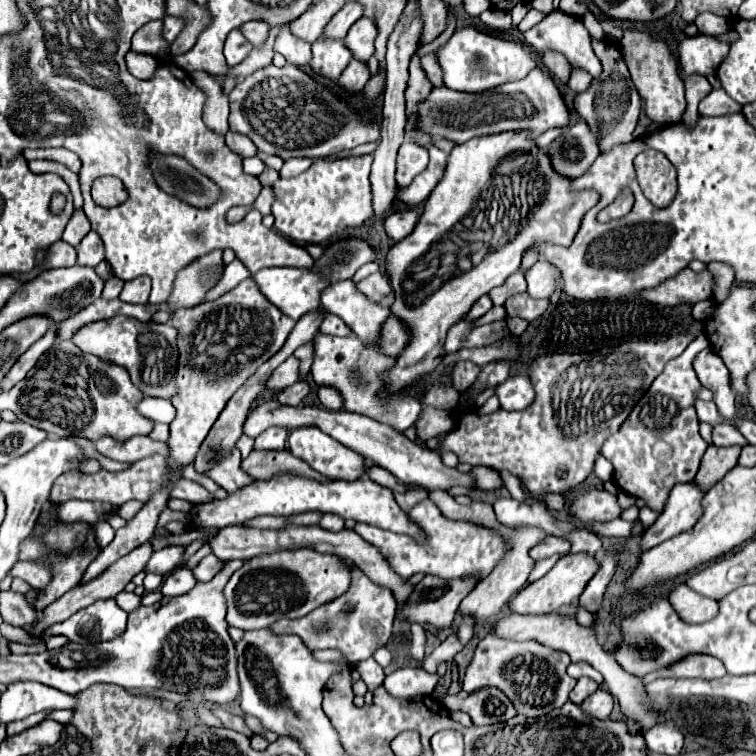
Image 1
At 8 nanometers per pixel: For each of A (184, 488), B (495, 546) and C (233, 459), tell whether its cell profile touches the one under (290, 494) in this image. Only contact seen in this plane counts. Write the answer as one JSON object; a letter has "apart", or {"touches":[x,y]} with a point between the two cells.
{"A":{"touches":[204,504]},"B":{"touches":[396,531]},"C":{"touches":[242,488]}}

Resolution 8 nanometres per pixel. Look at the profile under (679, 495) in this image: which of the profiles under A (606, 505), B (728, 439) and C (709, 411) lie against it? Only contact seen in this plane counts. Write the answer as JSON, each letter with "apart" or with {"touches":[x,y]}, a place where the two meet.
{"A":"apart","B":"apart","C":"apart"}

